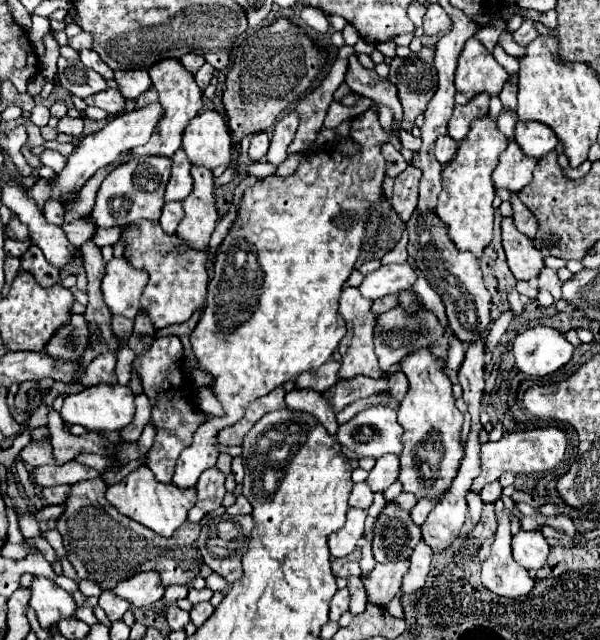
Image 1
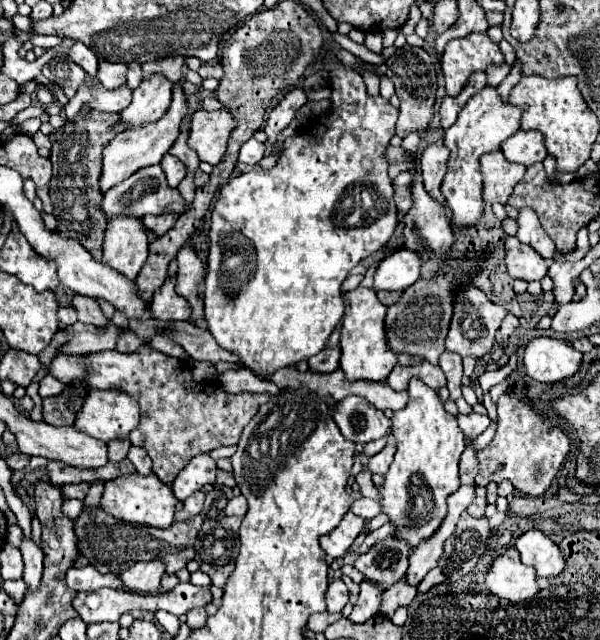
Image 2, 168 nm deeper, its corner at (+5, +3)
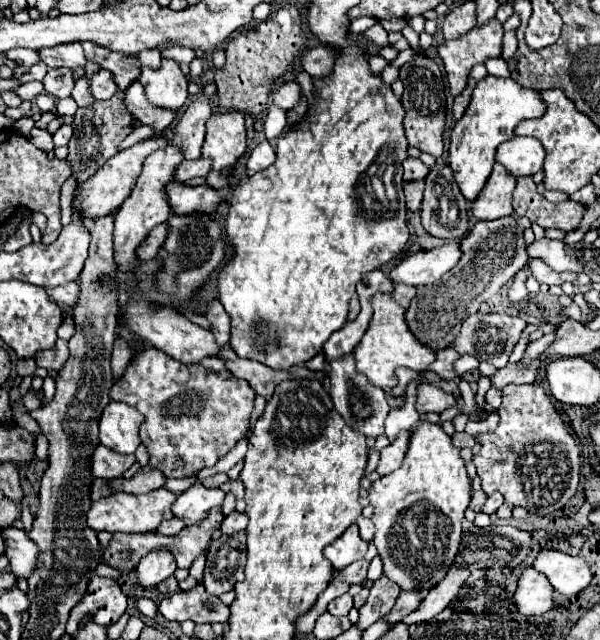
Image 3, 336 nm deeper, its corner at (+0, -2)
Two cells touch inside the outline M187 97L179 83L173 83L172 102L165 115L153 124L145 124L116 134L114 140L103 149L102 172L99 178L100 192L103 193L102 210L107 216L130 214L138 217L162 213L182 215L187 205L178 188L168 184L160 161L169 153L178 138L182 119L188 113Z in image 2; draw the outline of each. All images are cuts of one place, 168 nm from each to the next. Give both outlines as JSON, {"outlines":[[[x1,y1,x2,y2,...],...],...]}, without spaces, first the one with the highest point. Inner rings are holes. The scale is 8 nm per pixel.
{"outlines":[[[173,83,172,102,165,115,153,124,145,124,127,129,116,134,114,140,103,149,102,172,99,178,100,192,103,194,122,183,136,173,139,169,145,169,149,165,159,164,162,157,169,153,172,145,178,138,182,119,188,113,187,97,179,83]],[[160,164,149,165,145,169,139,169,128,177,122,183,110,188,103,194,102,210,105,210,107,216,113,214,130,214,138,217,153,214,161,215,162,213,182,215,187,211,187,205,178,188,173,188,168,184,166,174]]]}

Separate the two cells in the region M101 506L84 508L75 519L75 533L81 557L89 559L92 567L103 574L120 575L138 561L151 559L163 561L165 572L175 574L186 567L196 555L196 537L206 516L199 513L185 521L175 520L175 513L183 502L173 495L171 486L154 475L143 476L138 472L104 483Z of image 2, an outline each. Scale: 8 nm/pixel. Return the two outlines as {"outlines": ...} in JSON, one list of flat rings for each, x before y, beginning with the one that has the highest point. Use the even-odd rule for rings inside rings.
{"outlines":[[[136,472,117,477,117,480,108,481,103,486,102,511,120,521,167,529,175,521,175,513,183,506,183,502,174,497,171,486,164,484,154,472,147,476]],[[84,508,81,515,75,519,75,533,78,536,78,548,81,557,89,559,92,567,103,574,120,575,130,569,138,561,150,561,151,559,163,561,165,572,175,574,179,569,186,567,196,555,196,537,202,529,206,516,199,513,185,521,175,520,170,527,155,528,137,523,120,521,97,508]]]}

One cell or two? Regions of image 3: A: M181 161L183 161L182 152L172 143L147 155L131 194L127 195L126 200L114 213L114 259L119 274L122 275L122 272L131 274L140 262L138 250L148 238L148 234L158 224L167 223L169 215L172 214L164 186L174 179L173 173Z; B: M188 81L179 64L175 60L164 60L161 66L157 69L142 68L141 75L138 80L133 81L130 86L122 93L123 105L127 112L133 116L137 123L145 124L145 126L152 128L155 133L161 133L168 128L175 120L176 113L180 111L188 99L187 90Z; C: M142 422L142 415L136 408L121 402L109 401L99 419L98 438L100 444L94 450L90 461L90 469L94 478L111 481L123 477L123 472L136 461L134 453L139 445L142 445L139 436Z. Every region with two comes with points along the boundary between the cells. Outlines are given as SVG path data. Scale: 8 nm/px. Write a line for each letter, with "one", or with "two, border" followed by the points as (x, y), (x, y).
A: one
B: two, border (138, 80), (148, 101), (154, 105), (176, 112)
C: two, border (100, 442), (102, 445), (119, 453), (133, 454)

